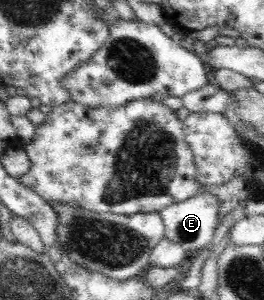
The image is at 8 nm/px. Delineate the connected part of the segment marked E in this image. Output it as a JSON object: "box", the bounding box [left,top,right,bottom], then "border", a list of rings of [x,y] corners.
{"box":[158,193,219,256],"border":[[[196,193],[183,202],[165,206],[158,212],[164,222],[165,238],[185,249],[188,256],[192,256],[207,243],[212,244],[219,218],[219,199],[211,193]]]}

